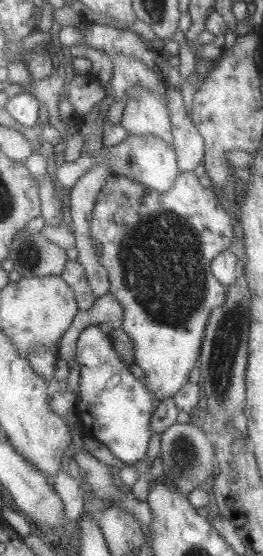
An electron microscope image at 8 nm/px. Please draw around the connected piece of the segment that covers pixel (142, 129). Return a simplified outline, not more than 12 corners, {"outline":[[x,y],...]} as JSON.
{"outline":[[131,88],[120,123],[130,135],[154,134],[174,146],[169,104]]}

